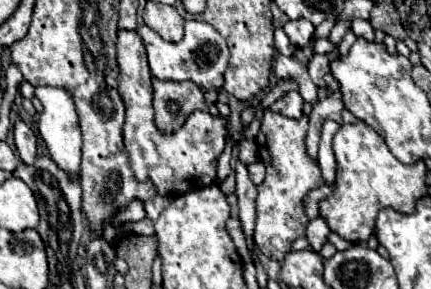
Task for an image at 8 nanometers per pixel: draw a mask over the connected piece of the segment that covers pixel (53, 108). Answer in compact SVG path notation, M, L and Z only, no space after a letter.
M37 86L35 96L43 104L43 112L39 116L39 134L47 142L51 158L65 172L75 176L79 172L79 164L81 164L81 128L79 128L79 116L77 116L73 96L69 94L69 90L61 90L61 88L53 88L53 86Z

